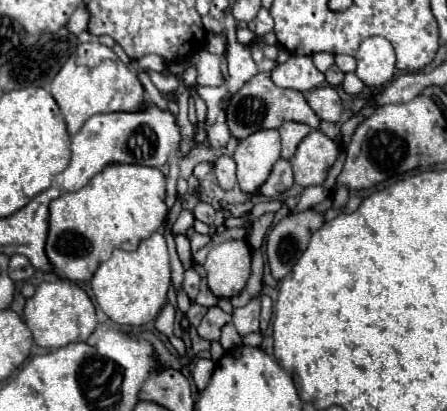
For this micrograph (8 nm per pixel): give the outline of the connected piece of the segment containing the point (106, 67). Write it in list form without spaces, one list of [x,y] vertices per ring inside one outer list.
[[[97,39],[79,43],[79,47],[51,81],[51,95],[63,111],[71,135],[75,135],[91,115],[109,111],[137,111],[145,107],[143,85],[139,83],[135,71],[129,69],[113,53],[113,49],[101,45]]]

